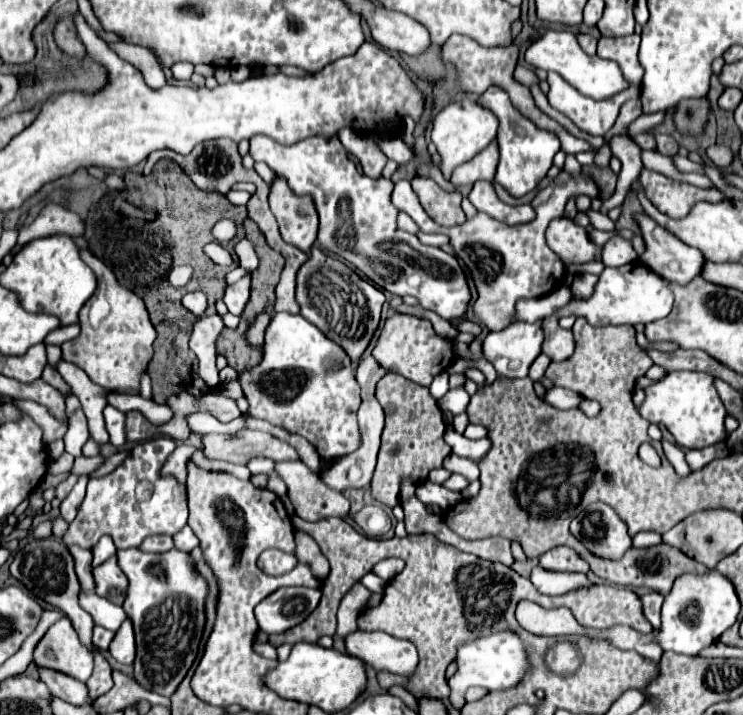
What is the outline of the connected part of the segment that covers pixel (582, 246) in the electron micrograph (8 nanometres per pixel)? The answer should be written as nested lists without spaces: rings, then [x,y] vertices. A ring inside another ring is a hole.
[[[558,217],[550,221],[546,229],[548,247],[566,263],[586,263],[596,255],[594,243],[588,239],[586,229],[574,225],[574,221],[566,217]]]

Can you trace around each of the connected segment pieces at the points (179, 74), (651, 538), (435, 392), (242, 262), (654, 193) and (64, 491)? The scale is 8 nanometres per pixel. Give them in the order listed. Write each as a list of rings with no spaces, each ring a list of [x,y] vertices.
[[[176,63],[174,67],[172,67],[172,73],[174,73],[174,79],[190,79],[190,75],[194,73],[194,65],[192,63]]]
[[[642,531],[636,534],[632,539],[634,547],[650,547],[650,545],[658,545],[662,542],[662,536],[652,531]]]
[[[440,373],[440,375],[432,381],[430,393],[432,393],[434,399],[440,399],[440,397],[444,397],[444,395],[448,393],[448,373]]]
[[[244,238],[241,240],[234,248],[235,253],[239,258],[239,265],[243,268],[249,269],[250,271],[254,271],[258,265],[257,263],[249,263],[253,257],[253,245],[252,243]]]
[[[650,169],[642,171],[640,181],[634,183],[634,189],[638,185],[642,185],[646,189],[646,197],[656,205],[656,209],[672,219],[680,219],[680,217],[688,215],[692,205],[698,201],[720,203],[722,199],[726,199],[726,195],[720,193],[718,189],[708,189],[708,191],[698,189],[694,185],[674,181],[666,175],[650,171]]]
[[[70,475],[68,479],[64,479],[60,485],[56,485],[56,499],[64,499],[70,491],[72,491],[72,487],[74,487],[74,483],[78,481],[78,477],[76,475]]]

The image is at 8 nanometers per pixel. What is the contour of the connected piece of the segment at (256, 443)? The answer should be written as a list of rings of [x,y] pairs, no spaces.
[[[242,429],[234,435],[206,435],[204,453],[210,459],[246,465],[250,457],[268,457],[272,461],[296,461],[298,453],[284,441],[252,429]]]

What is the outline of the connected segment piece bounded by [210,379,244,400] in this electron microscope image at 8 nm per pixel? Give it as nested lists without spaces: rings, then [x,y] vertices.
[[[235,379],[226,384],[220,383],[216,388],[211,389],[210,394],[225,396],[235,400],[244,397],[238,379]]]

